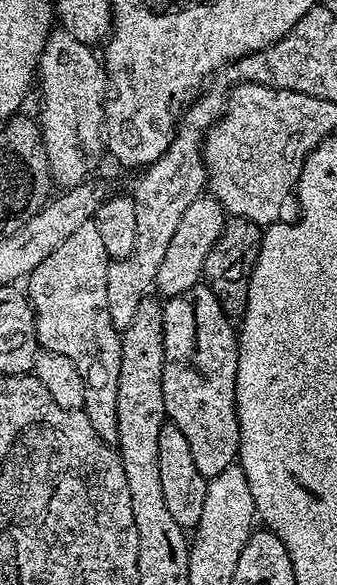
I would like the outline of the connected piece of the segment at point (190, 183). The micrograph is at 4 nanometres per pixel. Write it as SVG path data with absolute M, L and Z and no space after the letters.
M198 104L195 108L187 107L183 111L178 128L174 131L172 142L156 162L152 162L141 173L142 176L134 184L132 195L136 206L136 246L134 253L123 260L115 260L108 266L108 315L112 318L112 326L119 330L127 328L136 318L136 309L145 296L151 295L154 288L156 270L160 270L160 262L164 262L164 254L168 250L168 242L172 242L172 234L176 234L176 225L180 223L180 217L184 210L196 202L198 196L207 191L206 167L202 161L202 141L206 139L206 132L213 126L220 115L219 109L205 108Z

